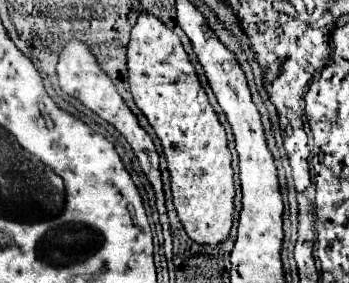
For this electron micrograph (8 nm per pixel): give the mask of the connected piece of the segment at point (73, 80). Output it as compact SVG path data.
M68 41L66 43L66 47L60 55L60 61L58 61L58 81L60 81L60 89L64 93L68 93L70 97L76 97L84 107L88 107L92 113L96 113L106 123L116 127L116 131L130 143L134 155L140 161L140 169L144 171L144 175L148 177L148 181L154 189L156 207L160 213L160 225L164 231L164 253L166 253L166 257L172 257L172 237L170 237L170 225L168 225L168 215L166 215L166 205L164 205L164 191L162 191L162 181L160 181L160 171L158 171L158 153L156 153L156 147L154 147L150 135L138 125L138 119L124 105L116 87L112 85L110 77L98 67L92 51L82 41Z

